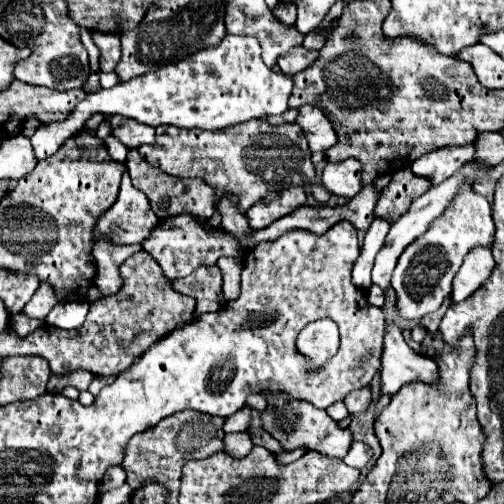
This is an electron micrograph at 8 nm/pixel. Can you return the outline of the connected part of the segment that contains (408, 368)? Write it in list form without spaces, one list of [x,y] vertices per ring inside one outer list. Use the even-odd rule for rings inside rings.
[[[388,323],[382,351],[380,393],[394,395],[404,383],[416,379],[428,383],[436,381],[436,363],[414,353],[402,337],[402,329],[396,323]]]

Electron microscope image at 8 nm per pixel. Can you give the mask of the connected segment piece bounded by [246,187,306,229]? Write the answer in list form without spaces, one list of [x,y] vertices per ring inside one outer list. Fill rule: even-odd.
[[[290,187],[282,193],[272,193],[272,195],[260,199],[260,203],[254,203],[246,211],[246,219],[248,219],[248,225],[252,229],[264,229],[270,223],[274,223],[276,219],[302,207],[304,203],[306,203],[304,189],[302,187]]]

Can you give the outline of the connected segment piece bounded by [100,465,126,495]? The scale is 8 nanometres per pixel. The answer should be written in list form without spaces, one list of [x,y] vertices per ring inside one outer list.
[[[120,465],[112,467],[112,469],[104,475],[104,479],[102,479],[102,483],[100,483],[100,495],[106,493],[106,491],[110,491],[110,489],[114,489],[114,487],[120,487],[120,485],[124,483],[124,479],[126,479],[126,475],[124,475],[122,467],[120,467]]]

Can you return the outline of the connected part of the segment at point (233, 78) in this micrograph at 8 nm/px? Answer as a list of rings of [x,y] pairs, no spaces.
[[[226,35],[220,45],[200,49],[178,63],[164,65],[154,73],[138,75],[128,83],[118,83],[112,89],[96,91],[80,101],[68,119],[60,123],[40,125],[30,137],[36,161],[54,155],[62,143],[84,127],[94,113],[122,115],[144,125],[174,125],[180,129],[220,131],[250,119],[280,115],[288,109],[288,97],[294,87],[294,77],[272,71],[260,57],[260,45],[252,37]]]

